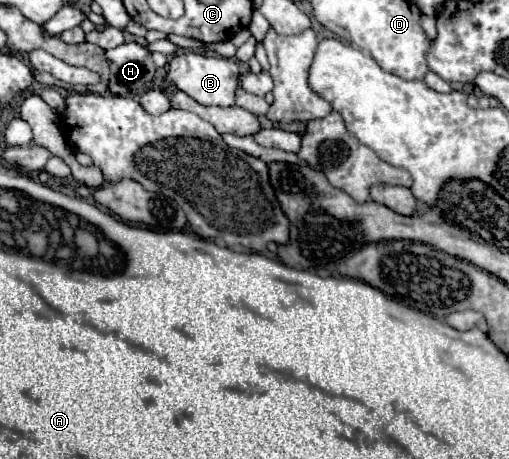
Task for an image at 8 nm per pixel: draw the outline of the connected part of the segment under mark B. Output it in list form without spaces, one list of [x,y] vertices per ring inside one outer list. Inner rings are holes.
[[[200,52],[174,54],[166,72],[168,82],[172,82],[178,90],[186,92],[190,98],[194,98],[198,104],[204,106],[234,106],[234,92],[238,88],[238,78],[240,78],[240,66],[236,60]]]

